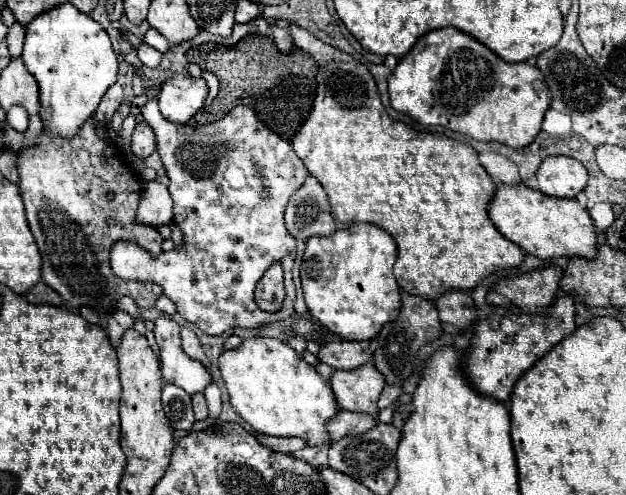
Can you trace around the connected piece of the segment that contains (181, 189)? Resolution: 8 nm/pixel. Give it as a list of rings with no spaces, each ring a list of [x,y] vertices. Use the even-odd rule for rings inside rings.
[[[151,97],[151,99],[145,103],[141,115],[143,115],[145,123],[147,123],[147,125],[155,131],[155,135],[157,135],[157,153],[159,153],[161,163],[163,163],[163,167],[165,167],[165,171],[167,171],[167,177],[169,177],[169,193],[171,193],[171,197],[173,197],[173,223],[175,223],[175,225],[181,229],[181,233],[183,233],[183,249],[173,249],[173,251],[169,251],[169,253],[161,253],[157,259],[151,259],[151,255],[147,255],[147,251],[141,249],[139,245],[119,241],[119,243],[113,245],[113,251],[111,251],[111,269],[113,269],[113,273],[115,273],[117,277],[121,277],[121,279],[139,279],[139,281],[147,281],[147,279],[149,279],[149,281],[161,285],[161,287],[163,287],[163,293],[175,303],[177,313],[179,313],[185,321],[197,325],[197,327],[199,327],[203,333],[207,333],[207,335],[225,335],[225,333],[229,333],[233,327],[259,329],[259,327],[267,327],[267,325],[271,325],[271,323],[285,321],[285,319],[293,317],[293,315],[295,315],[295,309],[293,309],[293,305],[295,305],[295,285],[293,285],[293,281],[291,281],[291,267],[293,267],[293,259],[295,259],[295,239],[289,235],[289,231],[287,231],[287,227],[285,227],[283,213],[285,213],[285,205],[287,205],[289,197],[291,197],[291,195],[295,193],[295,189],[299,189],[299,185],[305,181],[307,169],[305,169],[303,161],[295,155],[291,143],[285,141],[285,139],[281,139],[277,133],[269,131],[269,129],[257,119],[257,115],[255,115],[249,107],[243,107],[243,105],[241,105],[241,107],[235,107],[233,111],[229,111],[223,119],[213,121],[213,123],[207,123],[207,125],[201,125],[201,127],[177,125],[177,123],[165,121],[165,119],[161,117],[159,107],[157,107],[157,97]],[[275,261],[279,261],[279,263],[283,265],[283,269],[285,269],[285,291],[287,291],[287,295],[285,295],[283,309],[281,309],[279,313],[265,313],[265,311],[261,311],[261,309],[257,307],[257,303],[255,303],[255,299],[253,299],[253,293],[255,293],[257,281],[263,277],[263,273],[265,273],[265,271],[271,267],[271,263],[275,263]]]

